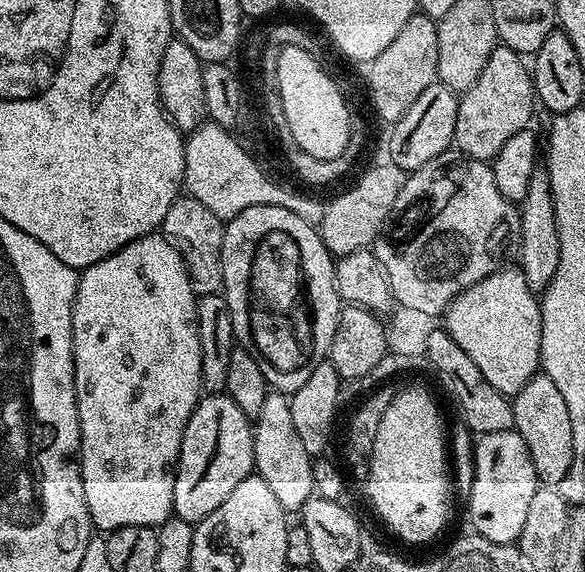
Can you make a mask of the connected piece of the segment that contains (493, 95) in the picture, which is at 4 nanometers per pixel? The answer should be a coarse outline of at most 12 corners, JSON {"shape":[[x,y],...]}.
{"shape":[[498,43],[460,94],[456,148],[492,162],[530,128],[526,58]]}

